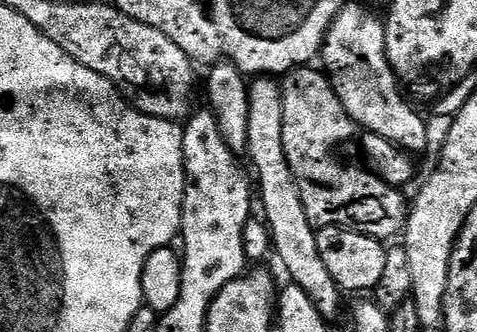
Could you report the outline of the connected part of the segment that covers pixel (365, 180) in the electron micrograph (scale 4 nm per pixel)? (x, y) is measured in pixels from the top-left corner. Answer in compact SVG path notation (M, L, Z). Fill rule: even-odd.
M313 65L295 66L281 79L282 103L284 104L284 152L300 188L300 200L304 200L304 213L315 228L323 226L343 226L379 240L387 240L406 225L408 213L407 199L402 199L403 191L390 186L383 178L376 178L365 169L345 166L334 153L341 148L342 142L350 142L356 133L352 116L344 108L340 96L332 88L329 77L321 69L313 70Z

